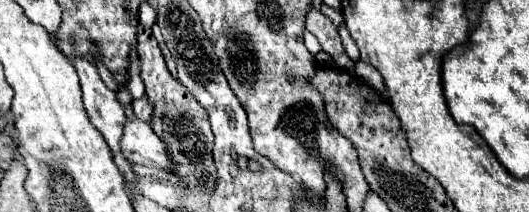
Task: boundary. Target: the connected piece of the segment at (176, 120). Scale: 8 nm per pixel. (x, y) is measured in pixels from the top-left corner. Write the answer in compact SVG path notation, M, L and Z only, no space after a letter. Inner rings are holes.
M137 38L137 50L141 58L141 80L145 84L145 96L149 98L153 106L153 114L149 120L149 126L155 134L163 140L169 160L171 160L171 174L181 180L179 188L191 190L197 188L203 194L215 192L215 162L213 162L213 132L209 126L209 116L205 108L187 92L187 88L173 78L173 74L167 70L165 58L161 54L161 48L155 38Z

